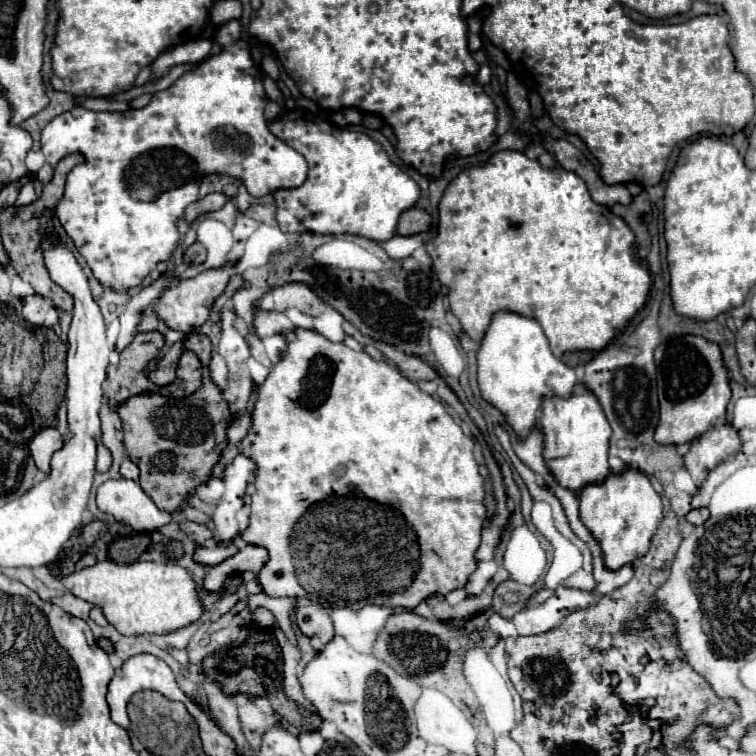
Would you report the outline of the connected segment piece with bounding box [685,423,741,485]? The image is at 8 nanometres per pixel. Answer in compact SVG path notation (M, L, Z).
M721 423L699 435L687 455L685 455L685 467L695 479L697 485L703 483L707 473L727 457L735 455L741 449L741 437L733 425Z

